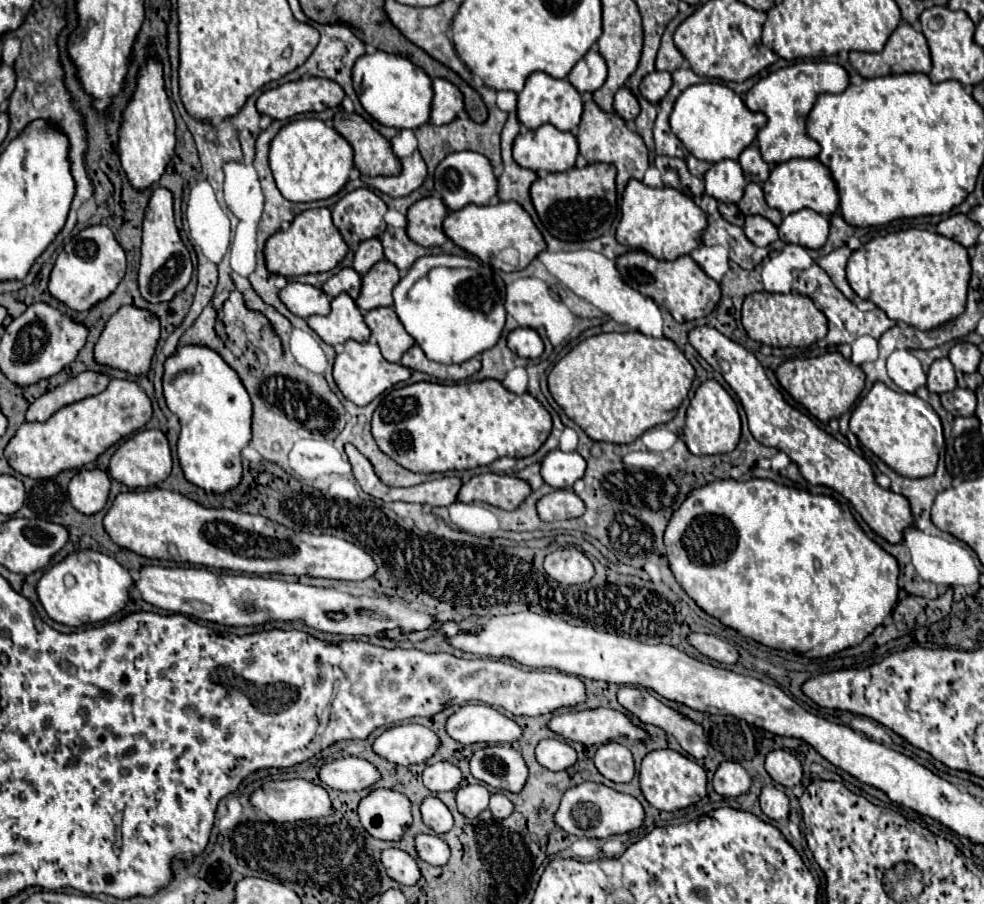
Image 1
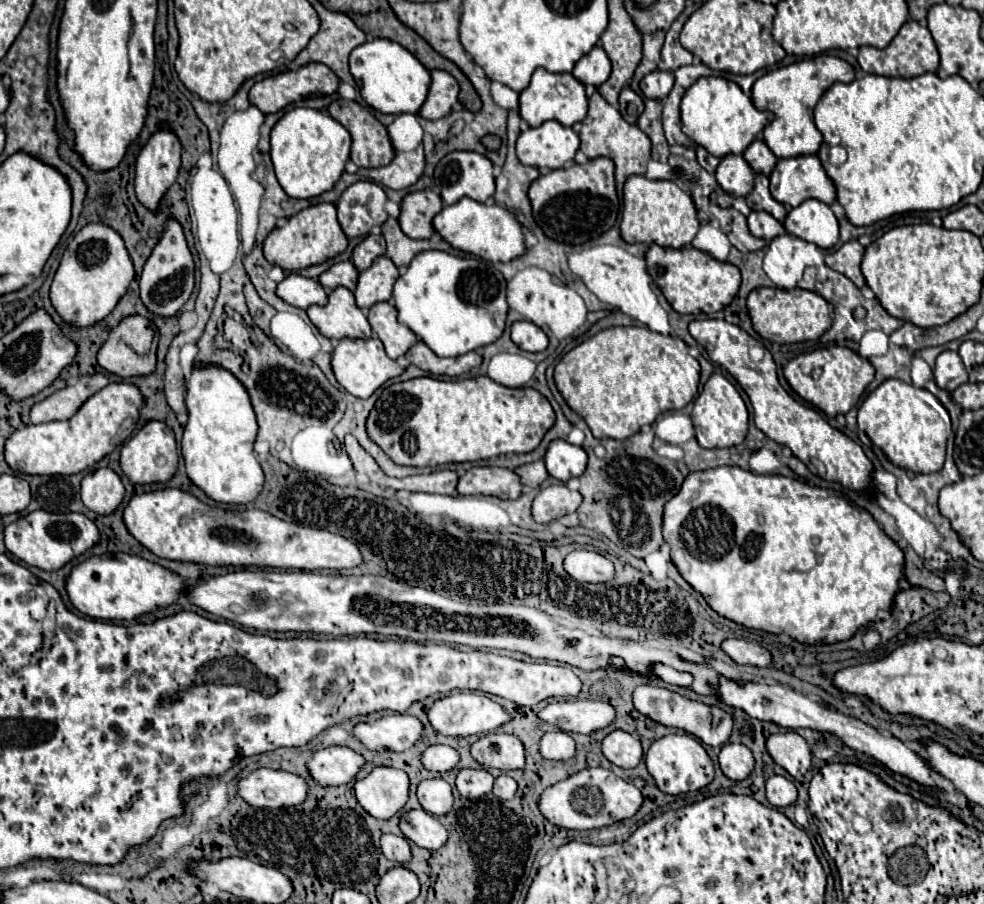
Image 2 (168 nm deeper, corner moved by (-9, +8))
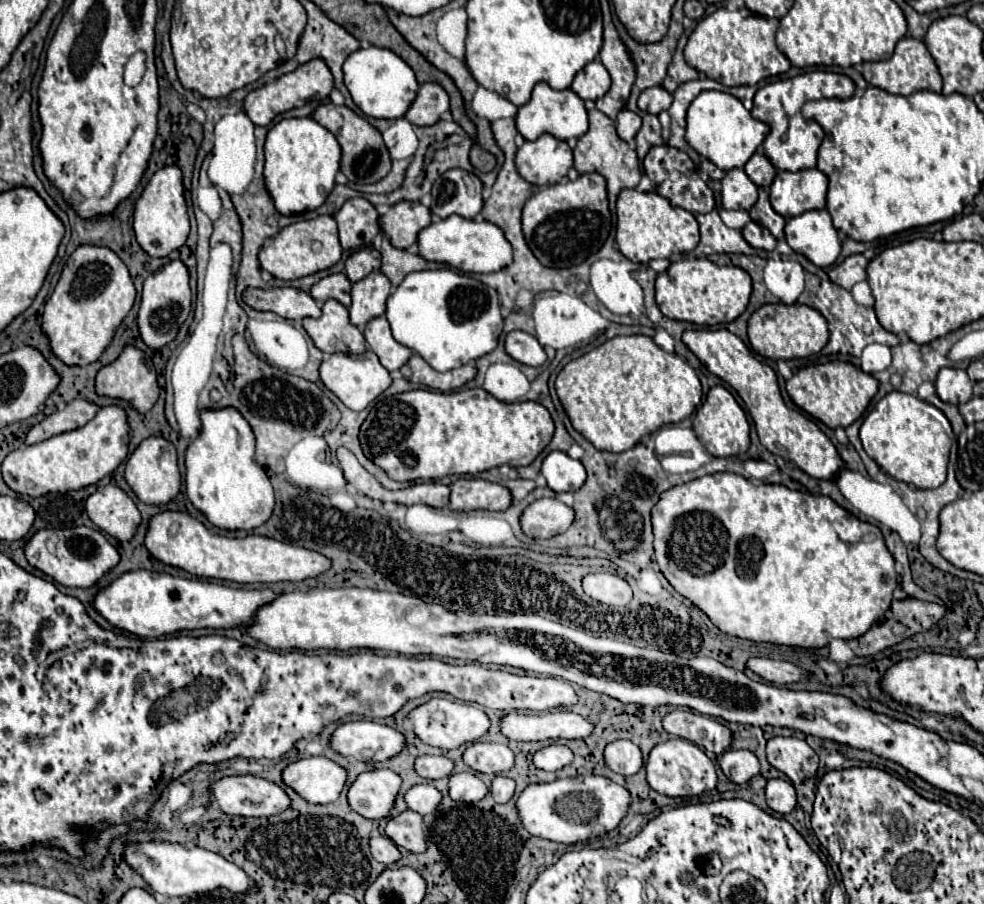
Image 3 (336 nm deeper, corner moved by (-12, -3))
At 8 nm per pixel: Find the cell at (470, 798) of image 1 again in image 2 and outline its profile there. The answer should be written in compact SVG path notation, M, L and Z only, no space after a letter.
M460 768L456 774L456 790L470 800L478 800L478 796L490 794L492 786L494 786L494 776L486 770Z

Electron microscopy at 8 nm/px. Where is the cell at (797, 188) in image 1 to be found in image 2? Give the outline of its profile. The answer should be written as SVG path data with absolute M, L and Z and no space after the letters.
M818 156L778 160L770 174L770 194L790 208L794 208L794 204L802 204L802 200L808 200L810 196L826 200L826 204L836 200L834 184L826 176Z

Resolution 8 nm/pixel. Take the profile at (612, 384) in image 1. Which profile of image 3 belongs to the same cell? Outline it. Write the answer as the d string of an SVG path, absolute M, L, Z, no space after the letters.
M647 335L613 337L579 359L567 363L557 375L555 389L563 409L567 411L571 425L601 451L627 451L641 437L651 435L663 425L679 423L689 417L701 403L701 381L685 359L675 353L667 353L653 343Z

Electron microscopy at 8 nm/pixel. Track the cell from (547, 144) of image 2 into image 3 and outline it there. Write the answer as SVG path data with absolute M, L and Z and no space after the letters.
M541 135L537 141L525 141L515 157L519 175L533 185L559 183L573 167L571 147L553 135Z

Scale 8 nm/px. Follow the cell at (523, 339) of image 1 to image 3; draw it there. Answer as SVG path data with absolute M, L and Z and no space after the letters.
M511 331L505 339L505 349L515 361L529 367L539 367L547 361L545 349L539 345L539 341L533 335L525 331Z

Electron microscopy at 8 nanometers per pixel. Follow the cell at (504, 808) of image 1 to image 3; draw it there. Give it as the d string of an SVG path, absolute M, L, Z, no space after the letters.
M497 775L493 779L493 785L491 785L491 795L497 803L507 803L513 799L515 795L515 781L509 779L509 777L503 777L503 775Z

